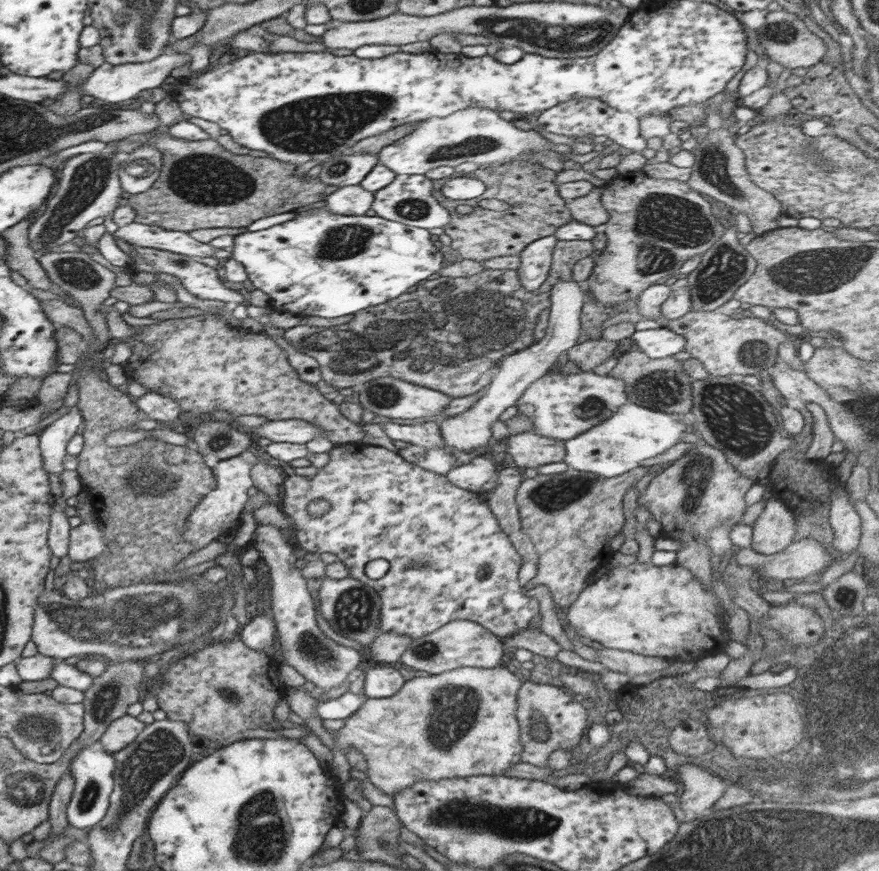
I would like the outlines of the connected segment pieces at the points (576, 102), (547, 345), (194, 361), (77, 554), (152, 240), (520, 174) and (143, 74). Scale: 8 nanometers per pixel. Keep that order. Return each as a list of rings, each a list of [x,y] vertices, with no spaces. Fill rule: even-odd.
[[[571,98],[540,113],[537,121],[538,126],[546,132],[583,140],[594,136],[607,136],[620,147],[628,148],[632,152],[646,149],[647,140],[640,134],[639,119],[634,113],[616,110],[599,98]]]
[[[573,280],[558,282],[550,293],[550,319],[546,335],[536,341],[532,346],[504,357],[488,387],[485,387],[480,395],[480,400],[462,414],[440,419],[441,433],[445,442],[444,446],[434,446],[427,449],[426,459],[418,463],[422,468],[430,472],[445,475],[451,468],[456,466],[455,450],[484,450],[488,448],[492,440],[492,424],[499,420],[500,414],[514,406],[524,390],[528,389],[537,379],[543,378],[557,367],[560,354],[564,354],[578,344],[580,338],[582,308],[584,306],[584,292],[579,284]]]
[[[204,314],[204,316],[194,316],[194,318],[176,318],[176,320],[164,320],[158,322],[158,324],[152,324],[152,326],[140,327],[138,328],[138,332],[132,334],[131,336],[123,337],[117,340],[117,342],[125,342],[126,344],[129,344],[130,348],[132,349],[130,358],[125,363],[122,363],[121,367],[127,375],[135,377],[136,381],[142,385],[142,387],[144,387],[148,393],[163,395],[174,400],[174,402],[178,403],[181,412],[190,412],[190,414],[195,417],[195,421],[205,418],[206,416],[211,416],[212,412],[216,412],[216,410],[222,410],[222,412],[230,412],[230,414],[234,414],[236,417],[245,414],[252,414],[252,416],[266,416],[266,418],[268,418],[270,421],[290,419],[305,420],[310,424],[319,426],[321,430],[325,432],[325,436],[327,436],[328,440],[334,444],[343,443],[345,445],[348,443],[358,443],[365,438],[365,432],[363,431],[363,427],[361,425],[357,425],[351,420],[348,420],[340,412],[339,406],[336,403],[327,400],[319,392],[316,385],[306,383],[299,378],[298,374],[296,374],[296,369],[287,359],[288,352],[281,348],[277,341],[271,337],[268,338],[266,335],[262,335],[261,333],[253,333],[252,331],[243,328],[230,328],[228,325],[229,324],[226,322],[226,320],[218,315]]]
[[[86,522],[71,528],[67,556],[72,562],[90,563],[106,548],[105,535],[99,530],[97,522]]]
[[[136,222],[118,227],[114,232],[114,239],[120,239],[134,247],[154,248],[192,258],[212,257],[218,251],[210,244],[198,242],[184,231],[168,230]]]
[[[514,161],[512,162],[512,188],[510,188],[509,163],[487,168],[488,170],[476,170],[476,178],[482,178],[482,182],[486,182],[486,194],[482,194],[482,200],[474,200],[474,210],[470,210],[470,214],[458,214],[458,210],[449,208],[450,222],[444,228],[446,228],[445,234],[453,239],[454,256],[474,259],[483,264],[485,260],[492,258],[519,255],[528,244],[554,235],[554,232],[562,225],[573,220],[566,200],[559,196],[559,184],[555,181],[556,174],[550,169],[544,169],[538,163]]]
[[[164,53],[157,56],[154,60],[145,63],[126,63],[126,64],[108,64],[102,63],[102,66],[95,68],[86,80],[79,84],[83,90],[83,95],[90,95],[98,100],[104,100],[106,103],[126,102],[130,98],[139,96],[144,90],[158,88],[168,76],[171,76],[172,70],[190,62],[193,58],[190,53]]]

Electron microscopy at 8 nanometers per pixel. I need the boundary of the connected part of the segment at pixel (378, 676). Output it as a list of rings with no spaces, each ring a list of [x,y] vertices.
[[[380,664],[366,671],[363,692],[367,698],[386,698],[396,694],[405,683],[404,677],[391,664]]]

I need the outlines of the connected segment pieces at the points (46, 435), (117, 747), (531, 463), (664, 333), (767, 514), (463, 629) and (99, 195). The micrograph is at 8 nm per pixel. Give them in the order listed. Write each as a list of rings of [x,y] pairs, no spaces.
[[[75,406],[45,428],[39,436],[39,447],[43,458],[43,467],[47,472],[60,475],[64,471],[64,458],[68,456],[66,446],[84,423],[79,409]]]
[[[125,715],[108,726],[98,744],[106,751],[116,754],[134,742],[144,728],[145,725],[137,717]]]
[[[531,431],[510,435],[504,448],[517,466],[526,469],[562,462],[565,457],[564,441],[548,439]]]
[[[666,327],[656,330],[635,331],[631,336],[639,350],[645,352],[650,358],[660,359],[672,357],[685,350],[686,339],[684,335],[672,332]]]
[[[770,498],[752,526],[752,544],[756,552],[770,555],[784,550],[796,535],[794,512],[781,500]]]
[[[456,620],[446,623],[438,630],[422,638],[411,639],[410,646],[402,654],[400,663],[408,668],[424,670],[430,675],[474,666],[478,668],[496,668],[504,658],[504,642],[486,627],[477,622]]]
[[[112,150],[78,154],[65,160],[62,176],[29,226],[28,239],[36,261],[46,254],[58,252],[60,246],[77,238],[77,233],[90,220],[114,212],[118,198],[123,192],[117,170],[124,161],[123,155],[114,155]]]

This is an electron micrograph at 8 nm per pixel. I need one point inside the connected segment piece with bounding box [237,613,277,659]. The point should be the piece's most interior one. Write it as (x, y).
(259, 633)

